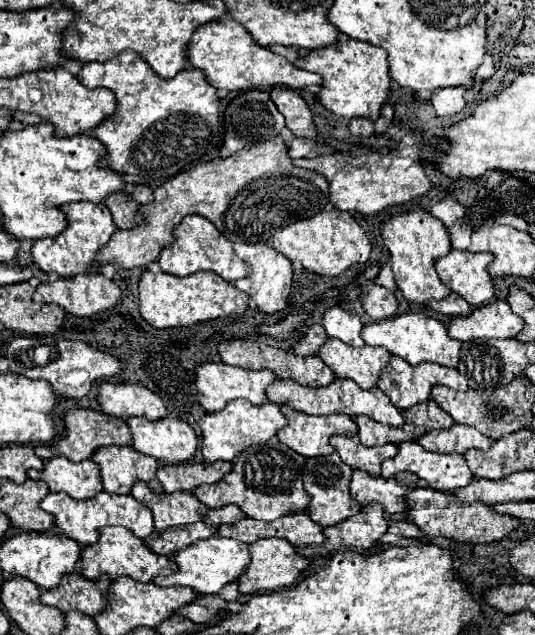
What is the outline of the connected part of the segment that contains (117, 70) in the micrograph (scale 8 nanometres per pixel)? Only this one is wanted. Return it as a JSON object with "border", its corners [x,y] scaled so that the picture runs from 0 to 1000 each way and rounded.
{"border":[[[232,79],[202,98],[157,101],[142,123],[161,139],[202,139],[217,151],[217,176],[172,205],[172,214],[198,230],[198,246],[183,255],[187,265],[206,265],[221,274],[250,274],[265,283],[265,290],[295,296],[310,283],[310,277],[329,277],[370,261],[370,255],[393,255],[407,246],[407,233],[419,217],[407,173],[411,161],[404,142],[381,132],[381,123],[374,123],[374,113],[366,113],[366,107],[344,107],[325,123],[307,126],[292,120],[254,82]]]}

